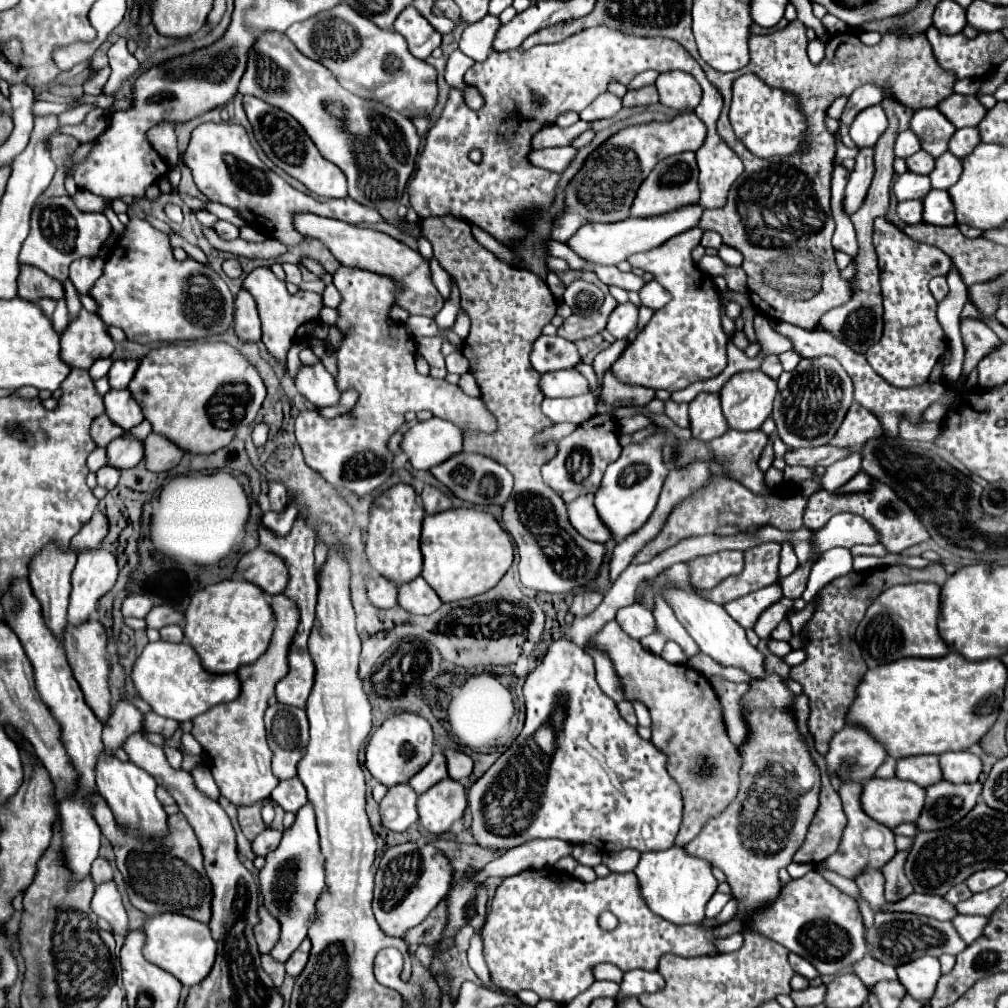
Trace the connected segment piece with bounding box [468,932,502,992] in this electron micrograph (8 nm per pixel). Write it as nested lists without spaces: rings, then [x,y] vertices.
[[[480,932],[476,934],[476,938],[470,942],[470,950],[468,950],[468,962],[472,966],[472,970],[476,972],[476,976],[490,988],[490,990],[496,990],[496,992],[502,992],[498,990],[496,986],[490,984],[490,978],[488,978],[488,970],[486,970],[486,964],[484,964],[484,958],[482,958],[482,940],[480,940]]]

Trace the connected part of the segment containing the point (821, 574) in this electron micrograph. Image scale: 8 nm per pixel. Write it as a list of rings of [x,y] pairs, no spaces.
[[[834,548],[834,550],[828,550],[826,554],[822,554],[822,558],[812,566],[810,570],[810,576],[808,576],[808,584],[806,584],[806,590],[802,594],[802,598],[806,602],[810,602],[816,592],[826,586],[830,580],[838,578],[838,576],[844,576],[852,570],[852,554],[848,548]]]

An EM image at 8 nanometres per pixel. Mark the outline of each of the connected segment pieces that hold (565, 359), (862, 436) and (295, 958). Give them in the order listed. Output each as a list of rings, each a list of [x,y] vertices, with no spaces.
[[[540,336],[532,346],[530,362],[536,372],[546,374],[552,370],[576,366],[580,362],[580,354],[570,340],[564,340],[560,336]]]
[[[854,402],[854,406],[850,406],[842,426],[838,428],[838,434],[834,434],[834,438],[830,440],[830,444],[860,448],[866,440],[870,440],[874,436],[882,436],[882,428],[878,426],[876,418],[870,412],[866,412],[862,406],[858,406]]]
[[[306,938],[300,948],[290,956],[290,960],[286,962],[286,974],[290,976],[298,976],[302,972],[302,968],[306,966],[306,958],[308,958],[308,952],[310,952],[310,940]]]

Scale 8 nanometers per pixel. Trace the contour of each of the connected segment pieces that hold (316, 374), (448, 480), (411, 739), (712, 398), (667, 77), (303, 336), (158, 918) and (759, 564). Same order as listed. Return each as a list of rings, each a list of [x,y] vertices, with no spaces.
[[[322,362],[314,366],[302,366],[296,376],[296,388],[316,408],[336,406],[340,400],[340,390],[334,382],[334,376],[324,368]]]
[[[470,452],[454,454],[448,460],[444,460],[442,464],[430,468],[430,472],[454,496],[458,496],[460,500],[470,502],[470,504],[480,504],[480,506],[498,504],[498,506],[504,506],[506,500],[510,498],[510,492],[512,492],[512,474],[502,464],[498,464],[496,460],[492,460],[488,456],[482,456],[482,454],[474,454],[474,452],[472,454]]]
[[[394,714],[390,716],[370,738],[366,746],[366,768],[386,788],[408,782],[420,772],[432,758],[432,728],[416,714]]]
[[[704,392],[690,402],[690,430],[692,436],[702,442],[710,442],[728,430],[718,394]]]
[[[680,70],[662,72],[656,80],[660,102],[676,110],[694,110],[702,98],[702,88],[696,80]]]
[[[256,268],[246,278],[242,288],[246,288],[258,306],[258,314],[262,320],[262,342],[266,350],[280,362],[286,364],[286,354],[296,342],[308,340],[308,334],[314,332],[322,324],[320,312],[324,306],[320,294],[305,291],[305,305],[300,304],[299,295],[292,295],[288,292],[286,282],[279,280],[272,274],[270,268]]]
[[[164,912],[164,914],[148,916],[140,930],[146,936],[146,942],[142,948],[144,958],[148,962],[152,962],[154,966],[174,974],[184,986],[198,984],[210,972],[210,968],[214,964],[214,956],[216,956],[216,942],[210,934],[208,924],[188,918],[184,914]]]
[[[762,544],[744,552],[744,570],[734,578],[726,578],[718,588],[710,592],[702,592],[702,596],[712,598],[712,602],[726,604],[730,600],[742,598],[754,590],[770,586],[778,580],[778,560],[780,546],[778,544]]]

